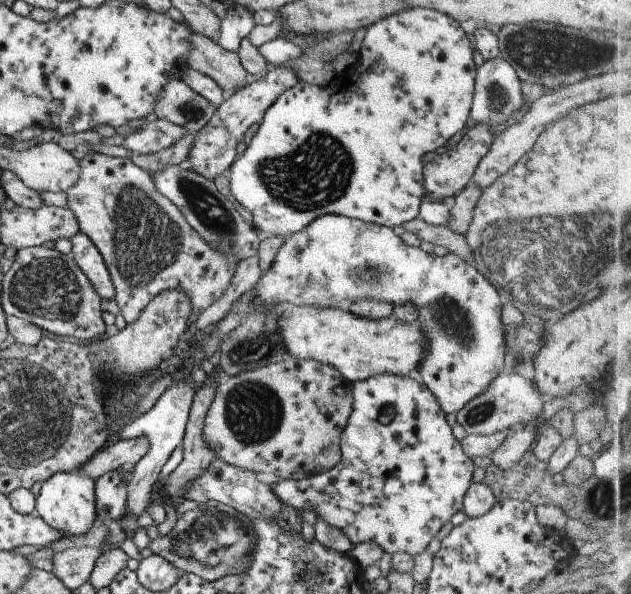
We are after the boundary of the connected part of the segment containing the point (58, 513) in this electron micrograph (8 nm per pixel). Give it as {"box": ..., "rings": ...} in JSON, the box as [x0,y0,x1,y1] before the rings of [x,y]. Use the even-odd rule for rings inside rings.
{"box":[35,472,98,544],"rings":[[[78,472],[54,473],[49,479],[42,481],[39,495],[35,497],[35,513],[50,527],[58,529],[65,536],[64,543],[69,544],[69,539],[88,533],[98,522],[95,507],[95,480],[82,477]]]}

